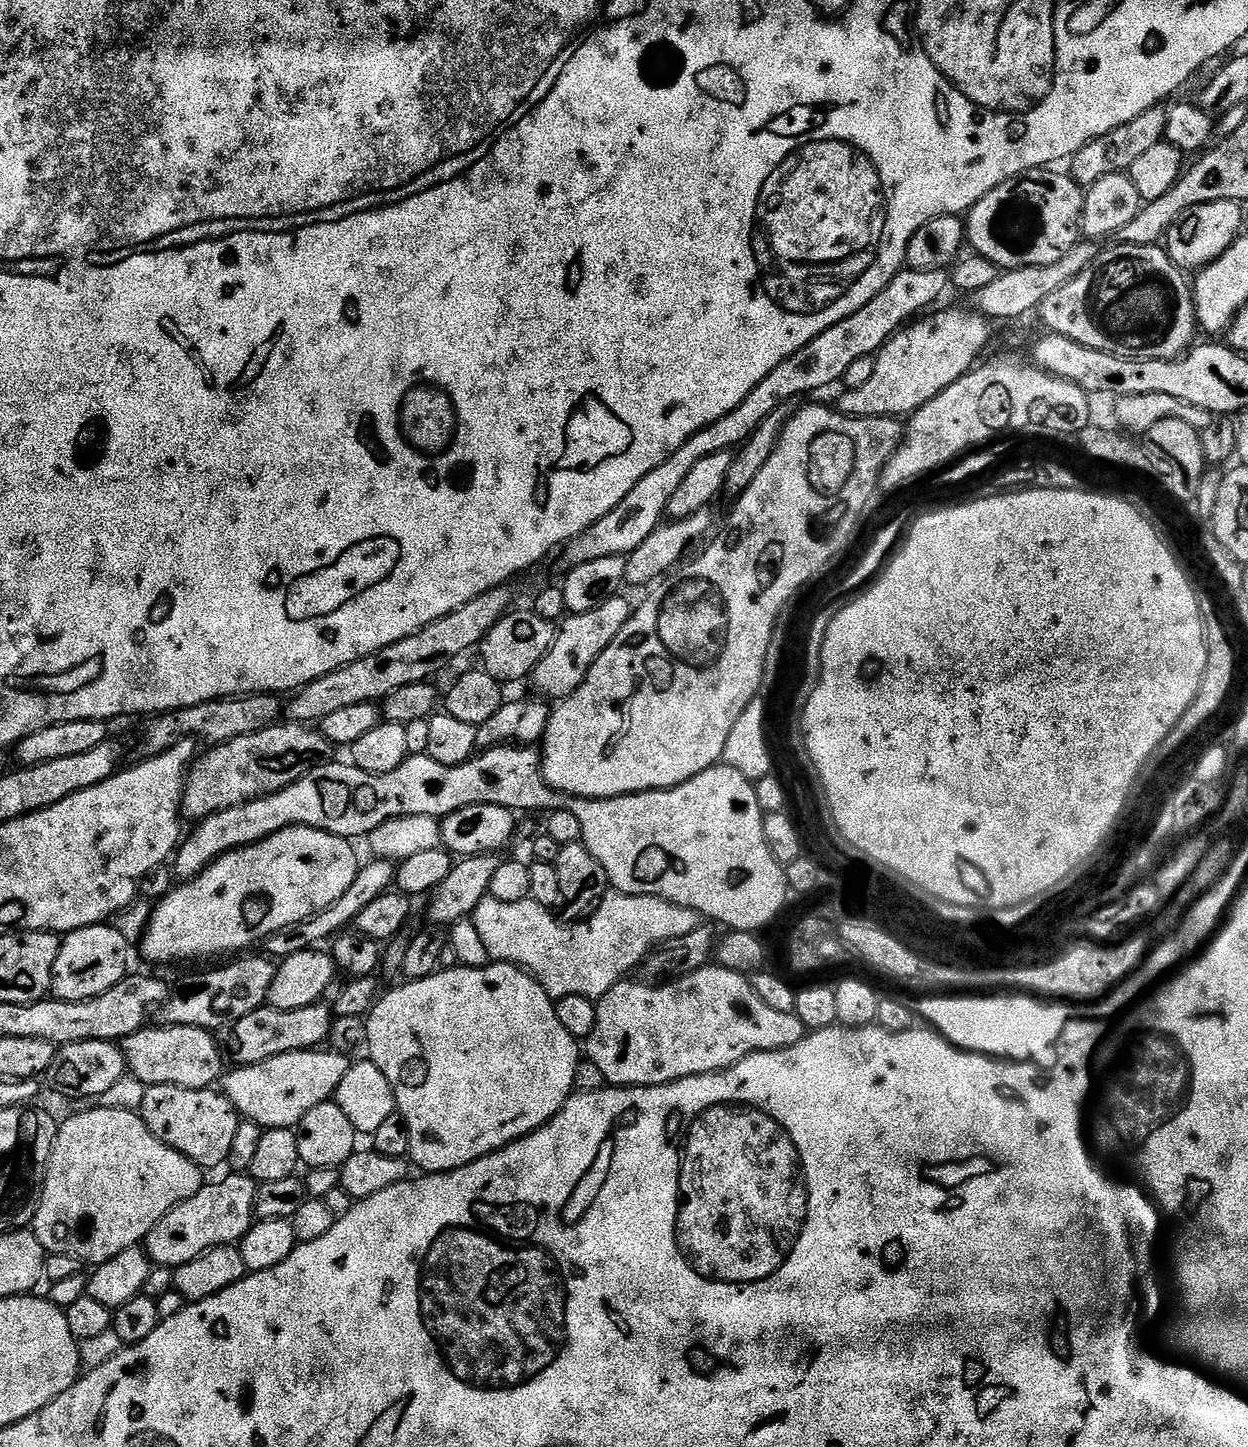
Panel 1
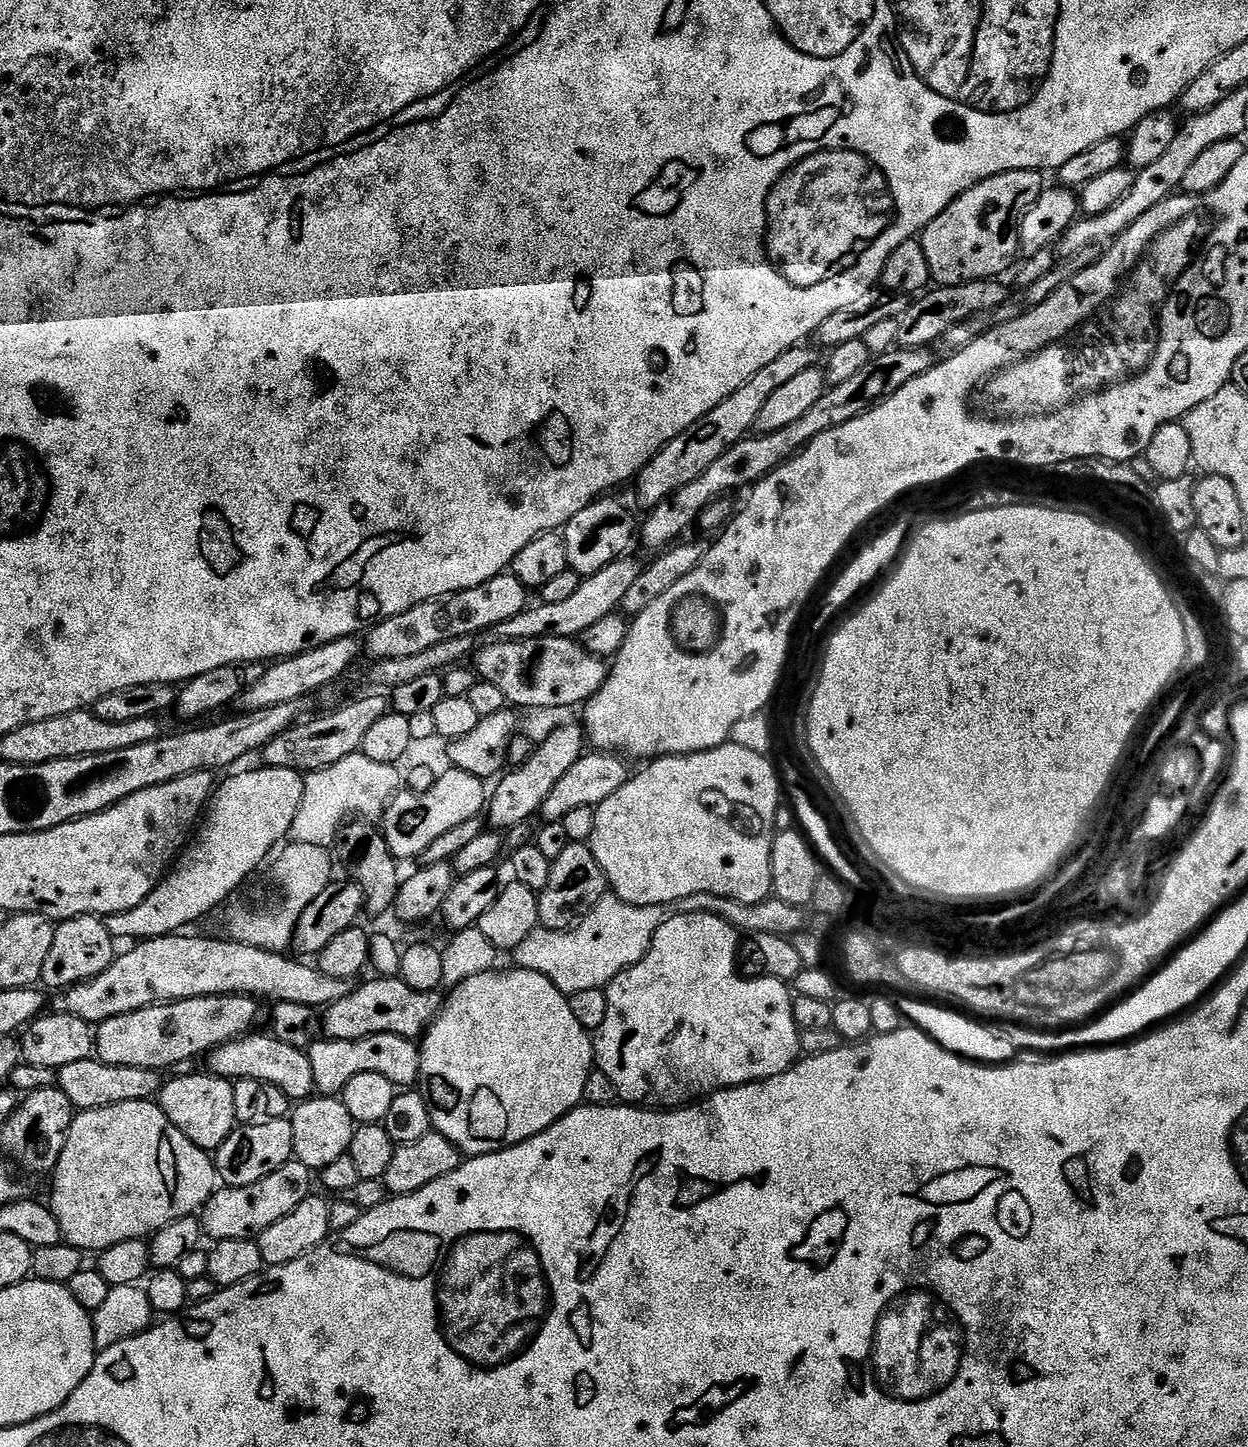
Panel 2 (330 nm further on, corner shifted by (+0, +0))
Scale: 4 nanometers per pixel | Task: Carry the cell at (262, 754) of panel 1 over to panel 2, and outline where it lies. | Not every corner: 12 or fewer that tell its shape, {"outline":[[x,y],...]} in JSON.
{"outline":[[387,695],[352,700],[297,723],[263,763],[307,774],[360,751],[388,715]]}

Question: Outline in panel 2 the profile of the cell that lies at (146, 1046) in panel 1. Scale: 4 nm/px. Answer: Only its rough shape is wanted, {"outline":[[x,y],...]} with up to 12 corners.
{"outline":[[271,1034],[212,1049],[207,1071],[270,1082],[293,1102],[316,1092],[307,1051]]}

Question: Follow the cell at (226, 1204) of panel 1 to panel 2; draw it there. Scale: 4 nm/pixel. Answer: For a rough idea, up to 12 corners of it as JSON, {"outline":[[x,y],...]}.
{"outline":[[290,1159],[204,1205],[213,1241],[256,1240],[314,1192],[314,1172]]}

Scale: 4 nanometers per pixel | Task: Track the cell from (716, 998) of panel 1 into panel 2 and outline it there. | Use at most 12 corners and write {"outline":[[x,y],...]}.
{"outline":[[669,916],[608,983],[594,1064],[675,1110],[801,1055],[741,933]]}

